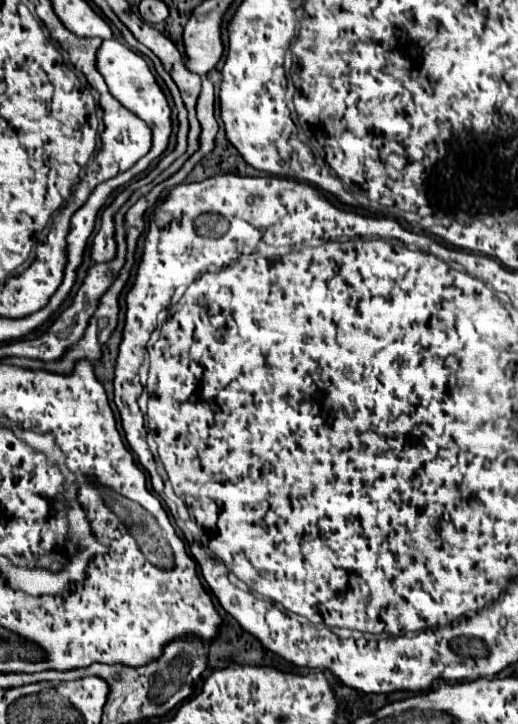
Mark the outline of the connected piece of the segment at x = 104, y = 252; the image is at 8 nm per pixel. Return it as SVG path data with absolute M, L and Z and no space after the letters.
M101 221L101 229L97 231L91 245L91 257L95 261L111 261L115 255L117 255L115 221Z

